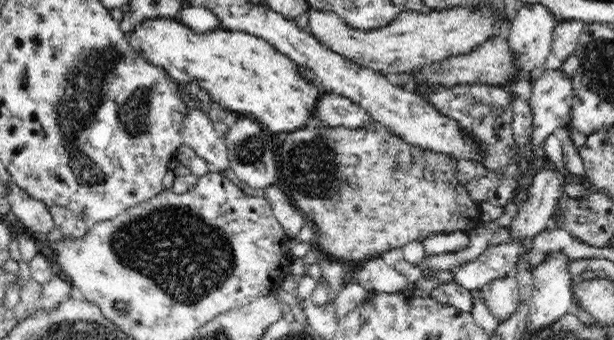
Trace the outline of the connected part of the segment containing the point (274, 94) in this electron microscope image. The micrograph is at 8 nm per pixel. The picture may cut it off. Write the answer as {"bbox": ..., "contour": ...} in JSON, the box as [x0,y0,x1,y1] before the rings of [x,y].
{"bbox":[128,19,328,133],"contour":[[[150,19],[140,23],[128,34],[128,43],[141,58],[150,63],[166,68],[177,81],[188,83],[197,81],[205,88],[212,100],[220,103],[226,111],[234,111],[241,116],[251,117],[262,123],[272,133],[279,131],[294,132],[318,127],[321,123],[321,106],[328,95],[324,85],[310,81],[298,70],[292,58],[280,53],[265,39],[240,33],[235,30],[214,29],[203,34],[196,34],[192,28],[178,20]]]}

